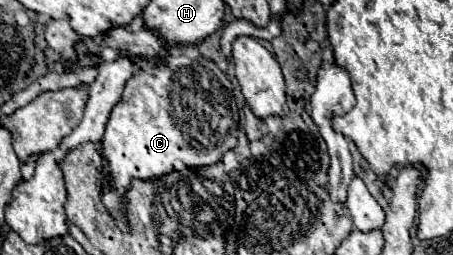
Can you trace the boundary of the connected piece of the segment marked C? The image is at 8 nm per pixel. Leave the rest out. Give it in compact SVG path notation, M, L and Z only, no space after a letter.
M171 53L159 61L159 65L147 61L143 67L127 81L121 101L113 107L111 117L107 121L107 129L101 141L103 155L103 175L107 183L101 189L103 205L109 209L115 225L121 231L127 231L127 205L125 195L131 181L157 181L165 173L181 171L181 169L199 169L221 161L223 153L237 147L237 127L239 113L233 99L233 85L227 75L209 59L201 55L185 55Z

